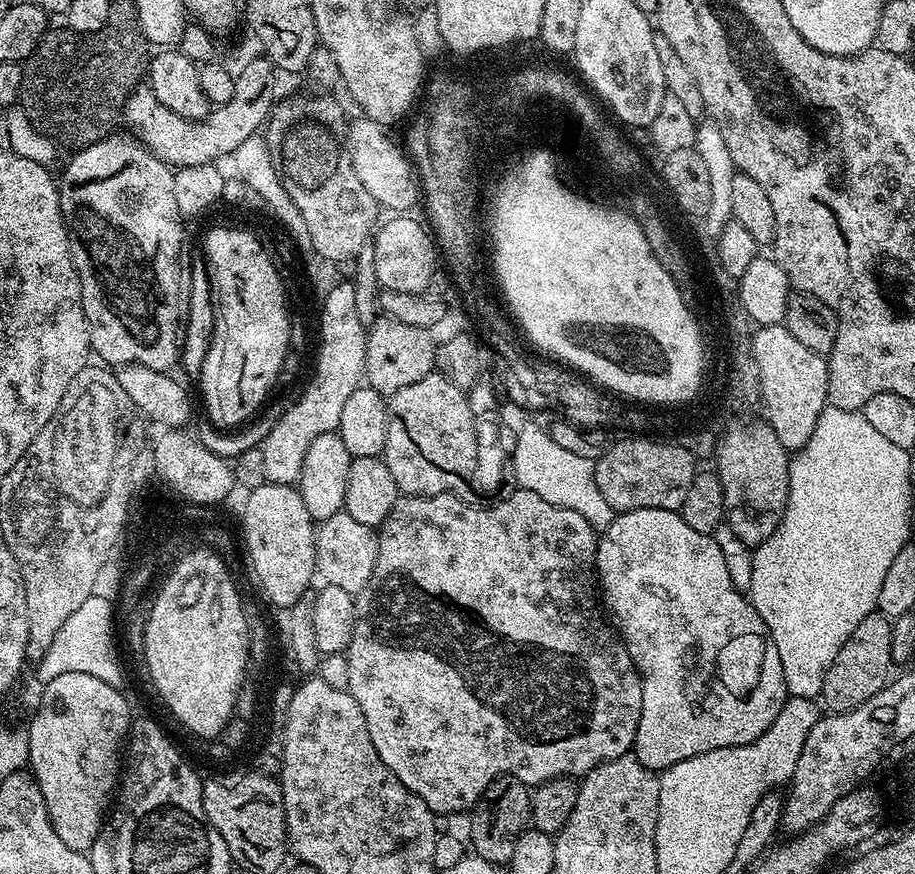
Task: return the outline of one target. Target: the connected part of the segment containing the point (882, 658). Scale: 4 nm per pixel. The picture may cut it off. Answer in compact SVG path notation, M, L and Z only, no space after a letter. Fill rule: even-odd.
M879 610L866 614L866 618L862 618L862 622L854 626L854 634L846 638L838 654L834 654L834 662L830 662L826 670L820 691L822 704L823 700L825 704L823 707L829 713L835 714L862 706L862 702L874 698L874 694L878 694L878 690L882 690L889 683L888 666L892 666L893 662L892 620L883 616Z

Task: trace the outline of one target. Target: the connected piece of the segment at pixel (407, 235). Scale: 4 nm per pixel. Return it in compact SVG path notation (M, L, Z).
M405 215L405 220L388 220L375 229L371 242L375 247L374 270L377 271L379 287L398 294L421 294L432 272L437 271L438 249L425 225Z

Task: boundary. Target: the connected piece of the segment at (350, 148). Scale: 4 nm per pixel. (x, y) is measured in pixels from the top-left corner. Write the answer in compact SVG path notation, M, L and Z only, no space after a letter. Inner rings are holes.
M359 118L348 128L348 140L345 139L346 154L348 162L355 166L355 172L358 177L362 178L362 182L367 184L373 195L377 197L379 203L384 204L392 210L402 210L401 212L409 211L415 203L420 200L419 180L416 179L415 169L412 166L407 153L401 148L401 145L396 143L387 136L385 129L378 122L367 118Z

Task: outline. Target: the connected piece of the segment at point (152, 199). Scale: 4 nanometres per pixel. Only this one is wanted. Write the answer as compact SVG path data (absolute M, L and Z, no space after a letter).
M113 134L106 140L99 140L79 149L76 156L64 168L64 184L59 185L60 207L64 209L64 222L68 225L68 245L76 273L80 279L80 293L82 306L86 314L86 322L90 330L92 352L100 355L105 365L121 366L137 364L149 367L150 370L167 373L170 368L178 364L182 356L184 342L184 326L186 323L186 288L180 285L180 247L184 244L185 217L178 214L178 201L174 198L174 171L165 160L160 160L143 143L135 139L127 140L124 136Z

